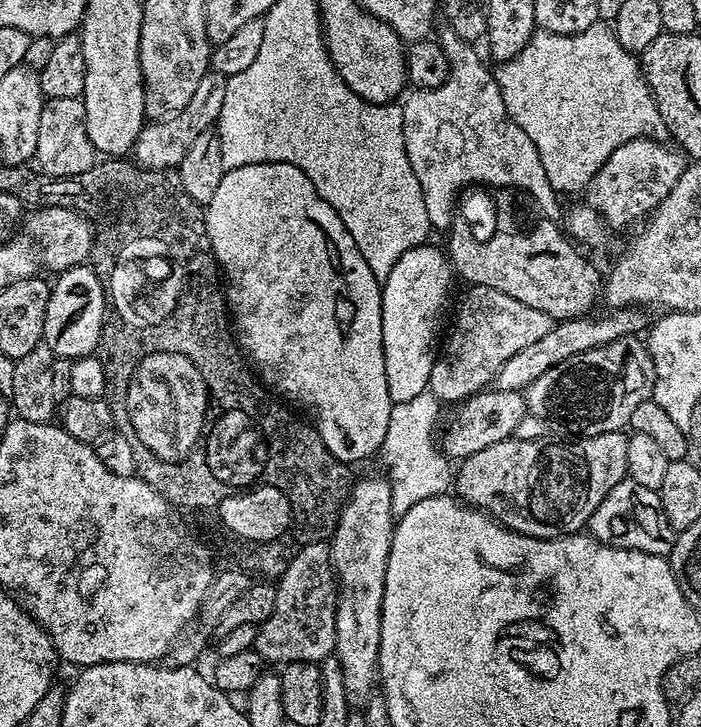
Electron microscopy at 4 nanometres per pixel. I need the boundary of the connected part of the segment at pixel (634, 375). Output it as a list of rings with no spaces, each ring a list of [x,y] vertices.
[[[623,336],[604,348],[574,354],[546,370],[524,389],[528,416],[565,428],[572,438],[597,436],[628,428],[630,414],[652,395],[656,381],[648,345],[636,336]]]

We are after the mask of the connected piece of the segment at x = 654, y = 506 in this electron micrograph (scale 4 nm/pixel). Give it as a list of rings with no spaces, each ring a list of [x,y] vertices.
[[[630,478],[618,482],[614,490],[610,490],[606,498],[602,498],[602,506],[594,510],[586,528],[593,538],[615,548],[638,550],[663,557],[667,557],[670,552],[670,529],[662,510],[660,493],[646,486],[638,486],[638,482]]]

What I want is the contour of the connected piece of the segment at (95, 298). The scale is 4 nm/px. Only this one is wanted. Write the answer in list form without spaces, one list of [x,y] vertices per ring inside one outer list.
[[[91,266],[67,268],[59,273],[51,285],[50,302],[46,306],[46,322],[44,323],[43,343],[50,346],[50,350],[58,357],[67,360],[77,360],[83,356],[91,356],[101,347],[106,323],[106,289],[99,272]]]

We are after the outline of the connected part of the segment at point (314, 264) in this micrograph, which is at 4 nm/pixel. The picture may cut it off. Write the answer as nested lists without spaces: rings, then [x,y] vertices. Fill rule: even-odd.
[[[270,162],[227,169],[222,182],[218,182],[218,190],[214,198],[210,198],[206,206],[206,219],[208,236],[212,239],[212,252],[216,256],[223,283],[226,285],[230,323],[240,351],[254,369],[255,375],[259,377],[265,388],[273,393],[281,392],[276,394],[283,397],[289,405],[297,409],[305,408],[308,411],[307,419],[322,438],[326,450],[334,454],[334,458],[352,466],[355,465],[355,460],[364,460],[367,456],[375,457],[384,446],[386,426],[390,426],[390,410],[393,405],[390,394],[386,390],[386,362],[382,346],[382,298],[380,297],[382,284],[374,278],[374,270],[366,266],[366,258],[362,258],[358,246],[354,246],[354,238],[350,238],[350,230],[342,226],[342,218],[338,218],[334,206],[330,206],[330,202],[321,198],[318,190],[314,190],[312,176],[302,174],[298,166],[286,162]]]

